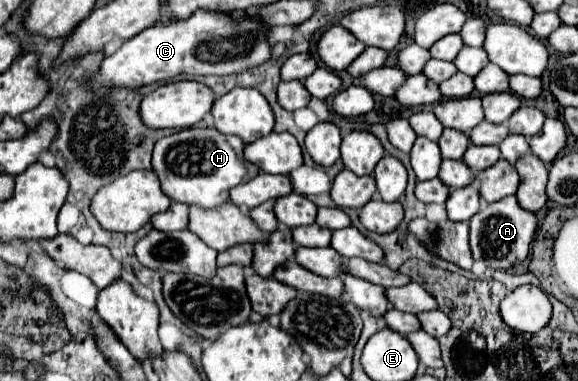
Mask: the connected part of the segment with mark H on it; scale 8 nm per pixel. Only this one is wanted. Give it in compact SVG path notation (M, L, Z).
M214 127L184 129L174 135L162 137L154 145L152 167L160 177L162 191L180 203L200 207L220 207L228 201L228 191L260 173L254 163L242 157L244 141L236 135L220 135Z

